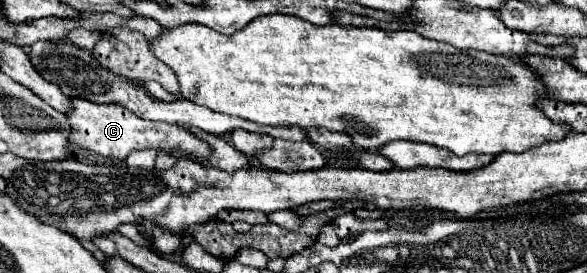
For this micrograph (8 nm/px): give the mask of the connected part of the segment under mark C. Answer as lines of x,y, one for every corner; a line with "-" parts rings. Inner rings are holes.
72,99
72,111
66,117
70,123
68,143
90,149
102,157
124,161
134,149
162,149
162,151
180,149
194,155
196,159
206,159
210,153
204,141
184,131
182,127
170,125
170,123
144,121
120,105
96,105
96,103
90,103
88,99

